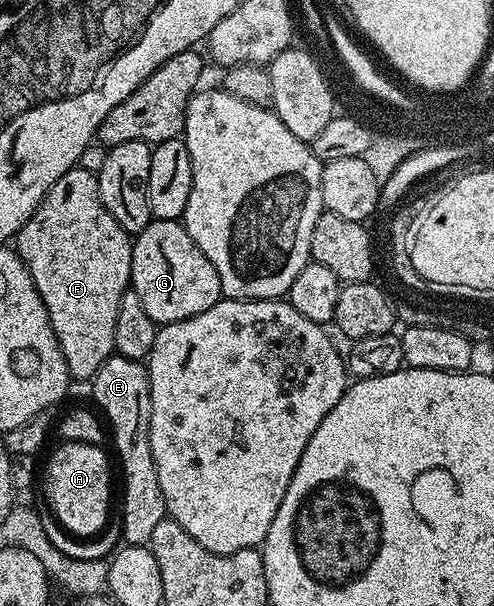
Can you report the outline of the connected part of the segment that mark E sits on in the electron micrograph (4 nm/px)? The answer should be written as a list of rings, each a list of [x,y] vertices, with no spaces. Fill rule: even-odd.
[[[115,353],[94,373],[92,385],[93,405],[108,423],[112,442],[114,438],[114,446],[118,449],[118,462],[122,465],[121,541],[128,546],[144,546],[149,543],[156,524],[167,517],[164,492],[160,492],[150,447],[150,372],[142,362]]]

